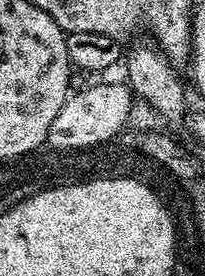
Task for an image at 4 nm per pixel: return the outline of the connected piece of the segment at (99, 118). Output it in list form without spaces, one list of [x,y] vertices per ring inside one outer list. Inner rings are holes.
[[[101,82],[86,90],[74,89],[69,99],[59,108],[59,116],[51,123],[48,145],[54,150],[88,150],[116,138],[126,129],[129,114],[135,105],[135,95],[128,85]]]

